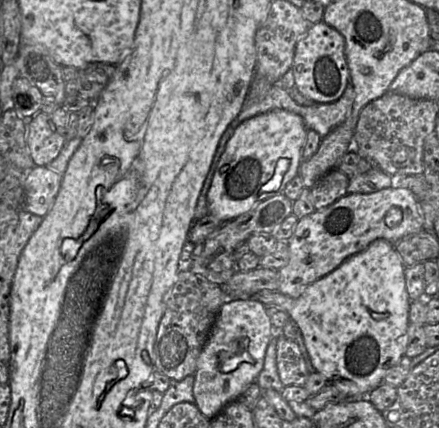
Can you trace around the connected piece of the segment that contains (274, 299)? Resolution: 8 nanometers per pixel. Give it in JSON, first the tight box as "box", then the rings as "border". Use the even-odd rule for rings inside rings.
{"box":[251,239,410,400],"border":[[[376,239],[364,250],[346,259],[336,269],[309,285],[298,298],[279,291],[262,290],[251,296],[267,307],[286,311],[301,330],[316,372],[345,394],[347,400],[364,399],[378,387],[388,370],[396,365],[408,344],[410,298],[406,290],[405,265],[393,244]]]}

